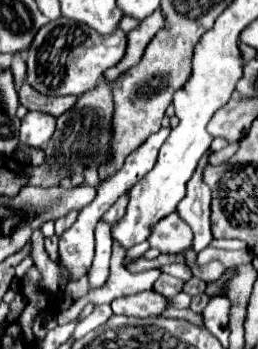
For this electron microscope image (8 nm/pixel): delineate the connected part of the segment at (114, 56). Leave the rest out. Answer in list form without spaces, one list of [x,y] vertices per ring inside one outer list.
[[[68,18],[48,22],[28,48],[28,84],[42,94],[82,96],[98,84],[104,70],[116,66],[124,58],[126,44],[128,40],[122,30],[112,36],[100,36],[92,32],[92,28]]]

